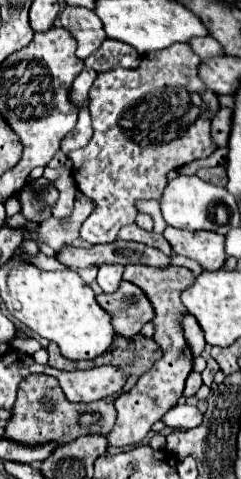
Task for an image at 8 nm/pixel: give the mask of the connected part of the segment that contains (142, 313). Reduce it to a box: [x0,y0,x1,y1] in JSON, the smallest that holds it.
[96,281,154,339]

